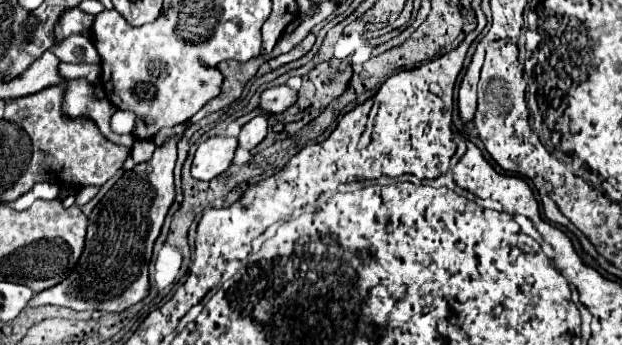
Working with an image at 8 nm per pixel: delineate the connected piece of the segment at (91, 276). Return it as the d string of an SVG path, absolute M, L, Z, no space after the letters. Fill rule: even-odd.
M175 140L157 148L153 158L125 172L117 184L105 194L101 204L89 216L85 252L77 268L53 288L33 294L29 306L67 306L73 310L123 312L149 294L149 260L153 242L157 240L163 220L175 200L173 168L177 160Z

